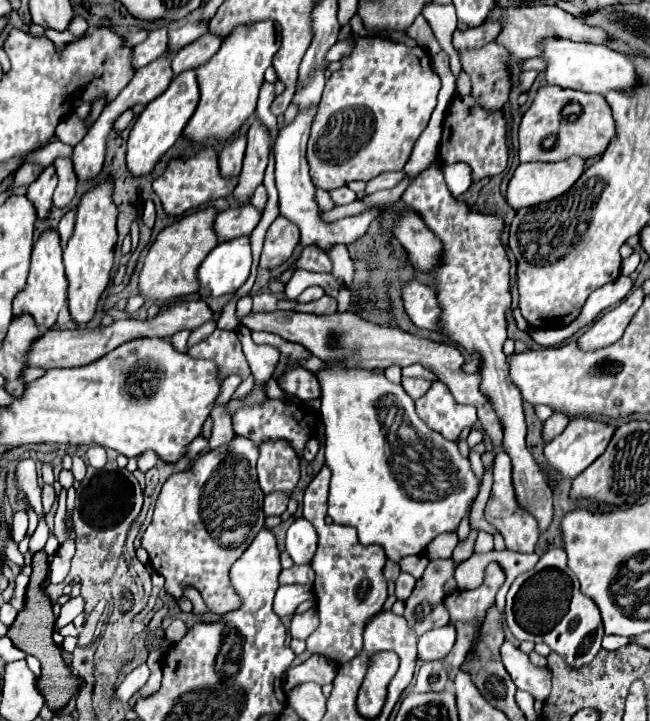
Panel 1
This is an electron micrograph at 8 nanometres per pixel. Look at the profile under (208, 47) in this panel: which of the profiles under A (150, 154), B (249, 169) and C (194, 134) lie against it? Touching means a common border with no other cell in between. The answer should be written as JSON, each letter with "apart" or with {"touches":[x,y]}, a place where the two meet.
{"A":{"touches":[184,71]},"B":"apart","C":{"touches":[211,57]}}

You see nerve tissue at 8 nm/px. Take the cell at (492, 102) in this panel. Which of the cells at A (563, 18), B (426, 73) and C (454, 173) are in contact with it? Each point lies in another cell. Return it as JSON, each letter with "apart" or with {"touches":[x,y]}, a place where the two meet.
{"A":{"touches":[501,47]},"B":"apart","C":"apart"}

